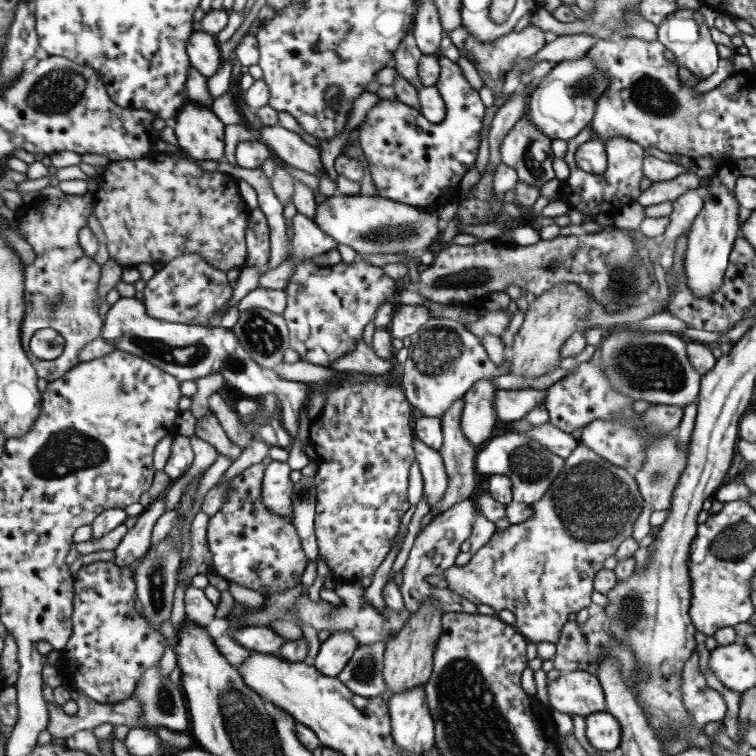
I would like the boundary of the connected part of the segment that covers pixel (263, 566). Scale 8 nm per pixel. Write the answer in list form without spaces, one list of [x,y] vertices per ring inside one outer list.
[[[261,462],[258,464],[253,464],[252,466],[246,468],[246,470],[240,472],[240,474],[234,476],[234,478],[231,478],[231,483],[225,492],[225,503],[223,504],[223,507],[220,507],[220,510],[209,518],[209,523],[207,526],[207,544],[209,545],[209,551],[212,555],[213,572],[215,572],[218,576],[224,577],[229,583],[235,582],[235,584],[239,584],[242,587],[262,593],[267,597],[270,594],[274,594],[276,592],[280,593],[286,589],[296,587],[296,585],[301,582],[302,573],[304,570],[306,570],[306,565],[309,563],[309,558],[306,556],[306,553],[302,548],[302,543],[296,527],[286,517],[270,512],[267,509],[267,506],[262,502],[261,483],[263,482],[265,466],[266,465]]]

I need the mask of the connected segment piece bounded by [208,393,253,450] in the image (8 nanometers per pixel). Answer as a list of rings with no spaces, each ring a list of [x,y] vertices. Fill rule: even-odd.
[[[218,393],[210,395],[208,398],[208,407],[214,414],[228,438],[242,450],[246,449],[253,441],[253,436],[247,433],[241,424],[235,410],[231,410],[225,403],[224,398]]]

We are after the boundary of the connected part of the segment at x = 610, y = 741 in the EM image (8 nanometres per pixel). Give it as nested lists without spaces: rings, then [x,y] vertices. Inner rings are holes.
[[[607,710],[586,717],[586,738],[596,750],[616,750],[622,740],[620,723]]]

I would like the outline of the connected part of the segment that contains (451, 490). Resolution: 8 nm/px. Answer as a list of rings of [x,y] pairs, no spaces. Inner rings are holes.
[[[456,400],[450,405],[441,416],[441,427],[443,434],[443,445],[440,454],[443,458],[443,465],[448,477],[448,486],[443,497],[436,501],[431,508],[432,516],[436,517],[445,510],[448,510],[453,504],[470,499],[478,489],[477,479],[475,477],[475,464],[477,459],[477,449],[474,448],[469,440],[464,436],[460,428],[460,417],[463,411],[464,400]]]

